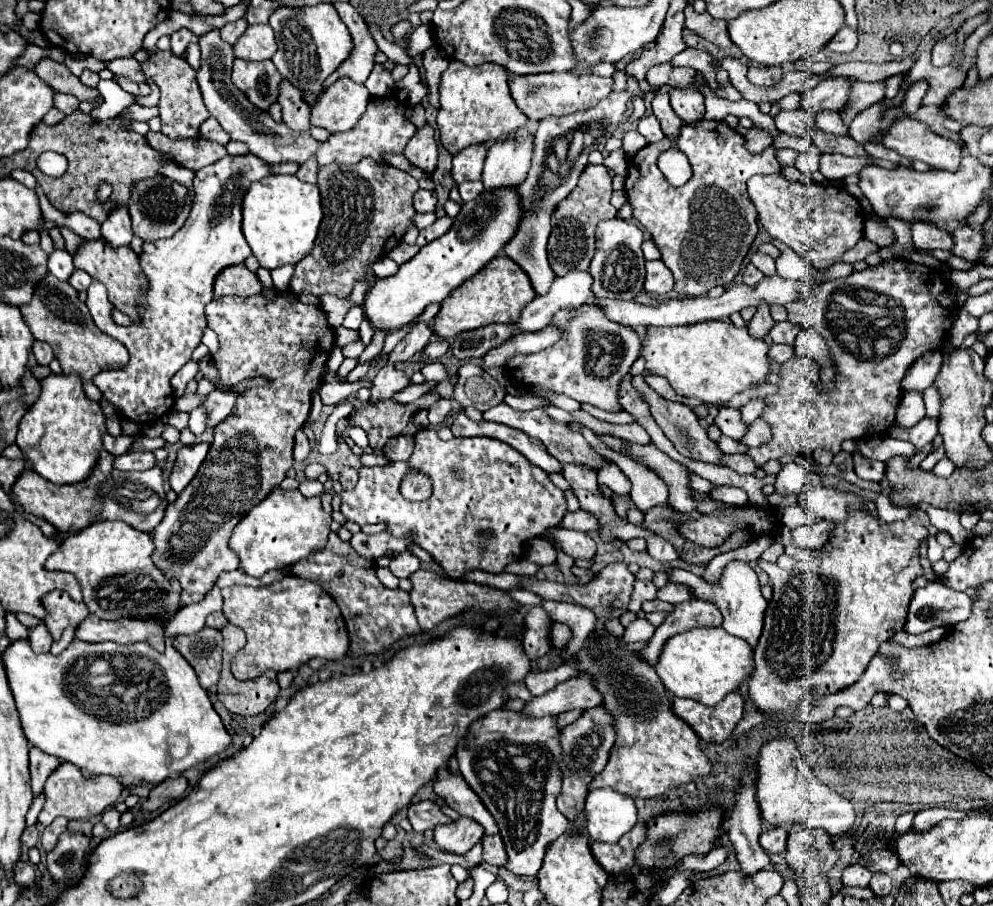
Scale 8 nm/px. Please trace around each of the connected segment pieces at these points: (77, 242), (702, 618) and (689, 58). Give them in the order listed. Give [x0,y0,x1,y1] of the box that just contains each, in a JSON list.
[[60,228,86,256],[638,600,722,666],[670,48,716,90]]

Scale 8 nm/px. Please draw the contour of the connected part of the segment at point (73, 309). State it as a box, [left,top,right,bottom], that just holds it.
[20,274,130,382]

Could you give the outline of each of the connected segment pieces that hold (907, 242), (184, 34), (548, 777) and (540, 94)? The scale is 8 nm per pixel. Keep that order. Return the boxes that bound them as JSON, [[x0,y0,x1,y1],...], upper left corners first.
[[877,218,914,260],[170,28,198,56],[456,710,564,876],[510,72,614,120]]

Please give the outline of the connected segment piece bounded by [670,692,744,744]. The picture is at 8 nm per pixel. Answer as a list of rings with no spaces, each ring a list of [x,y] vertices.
[[[742,692],[728,694],[720,704],[714,708],[708,708],[704,704],[698,704],[696,700],[676,698],[672,696],[672,712],[690,724],[690,728],[702,738],[702,740],[714,740],[722,742],[728,740],[730,732],[738,724],[744,712],[744,696]]]

